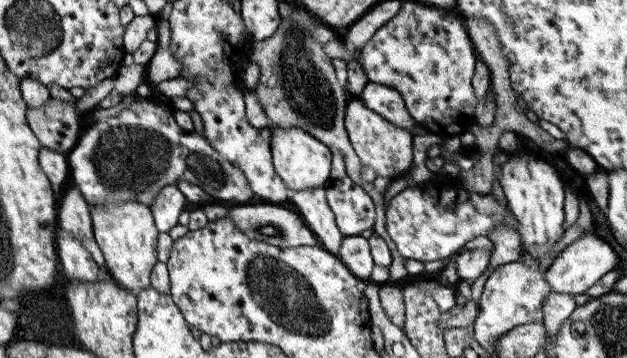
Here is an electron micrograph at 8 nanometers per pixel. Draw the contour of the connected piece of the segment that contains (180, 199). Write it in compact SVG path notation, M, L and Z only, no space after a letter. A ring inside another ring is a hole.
M164 186L150 204L158 232L165 232L169 236L169 230L178 224L178 216L187 206L185 195L175 186Z

